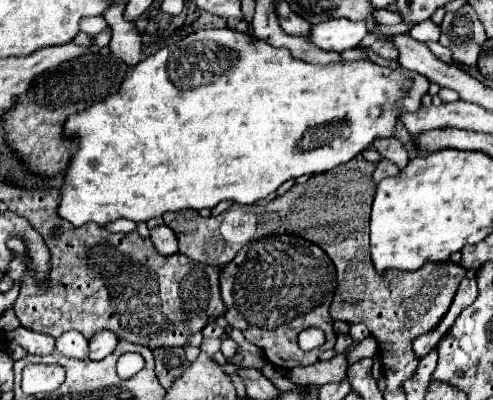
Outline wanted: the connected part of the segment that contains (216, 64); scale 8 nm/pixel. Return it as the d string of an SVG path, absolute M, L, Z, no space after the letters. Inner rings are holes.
M203 29L189 37L185 37L179 43L171 43L163 49L159 49L155 55L147 57L145 61L139 61L135 67L131 67L127 79L121 83L119 91L115 95L109 95L107 99L91 105L85 111L79 111L75 115L69 115L69 119L63 125L65 135L79 145L79 149L73 153L63 185L61 185L61 203L59 203L59 217L69 221L75 227L81 227L89 221L95 221L99 225L113 223L117 219L131 219L135 223L149 221L153 217L161 217L167 211L181 211L181 209L213 209L217 203L231 199L241 205L251 205L259 199L265 199L269 193L277 191L287 179L301 177L301 175L313 175L329 171L349 159L353 159L357 153L367 149L373 139L377 137L393 137L393 127L405 111L403 99L409 89L421 89L421 97L429 89L427 77L419 73L411 73L409 69L389 69L381 67L377 63L369 61L347 61L347 63L329 63L329 65L311 65L305 61L297 61L291 57L289 49L277 49L261 39L251 39L247 33L239 33L233 29Z

